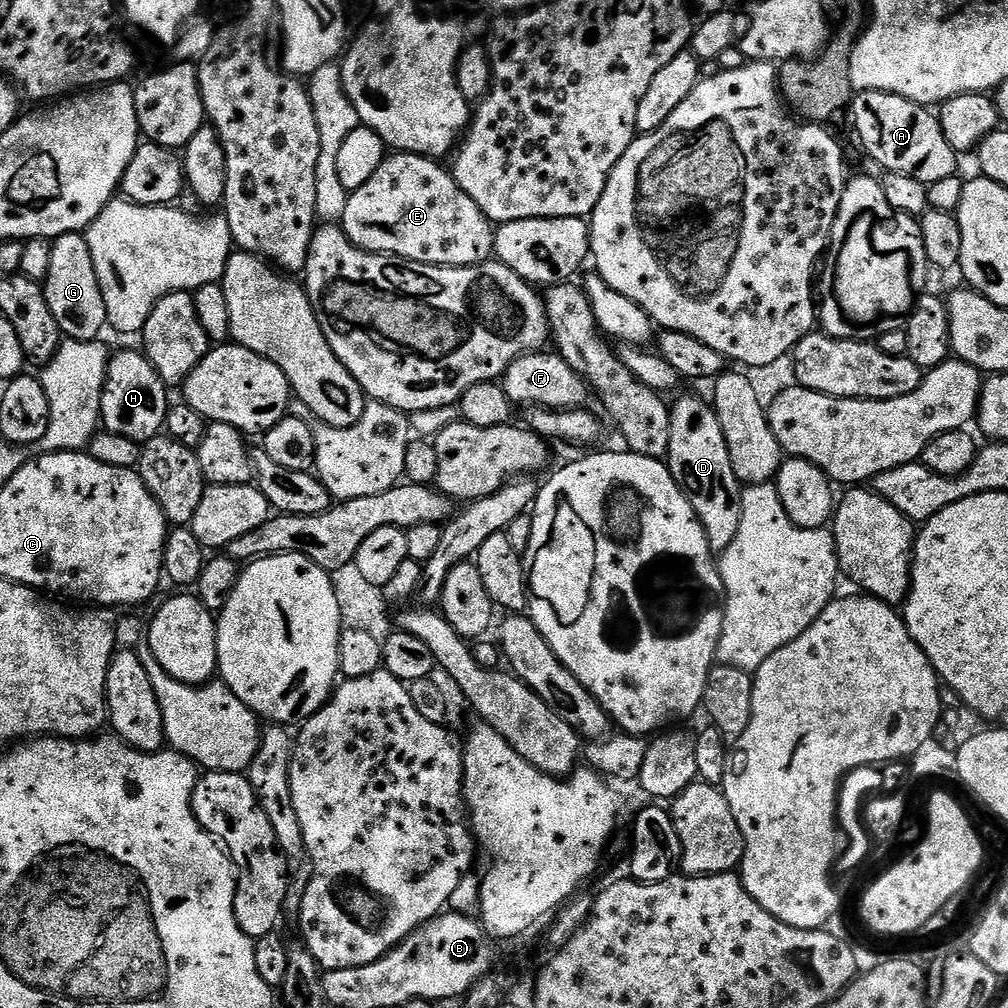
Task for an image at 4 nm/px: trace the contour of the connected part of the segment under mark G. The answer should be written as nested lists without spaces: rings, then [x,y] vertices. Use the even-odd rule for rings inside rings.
[[[68,232],[52,240],[50,270],[43,289],[51,313],[67,339],[92,341],[102,336],[101,332],[105,331],[108,323],[105,299],[102,298],[88,240],[83,233]]]

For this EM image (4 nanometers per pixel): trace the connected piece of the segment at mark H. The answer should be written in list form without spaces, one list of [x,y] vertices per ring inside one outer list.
[[[124,348],[121,352],[113,351],[108,361],[108,377],[102,390],[102,402],[100,403],[100,424],[103,431],[120,434],[122,438],[130,438],[137,442],[153,440],[164,432],[166,414],[170,407],[168,400],[169,389],[160,375],[154,370],[154,366],[148,361],[143,351],[132,348]]]

